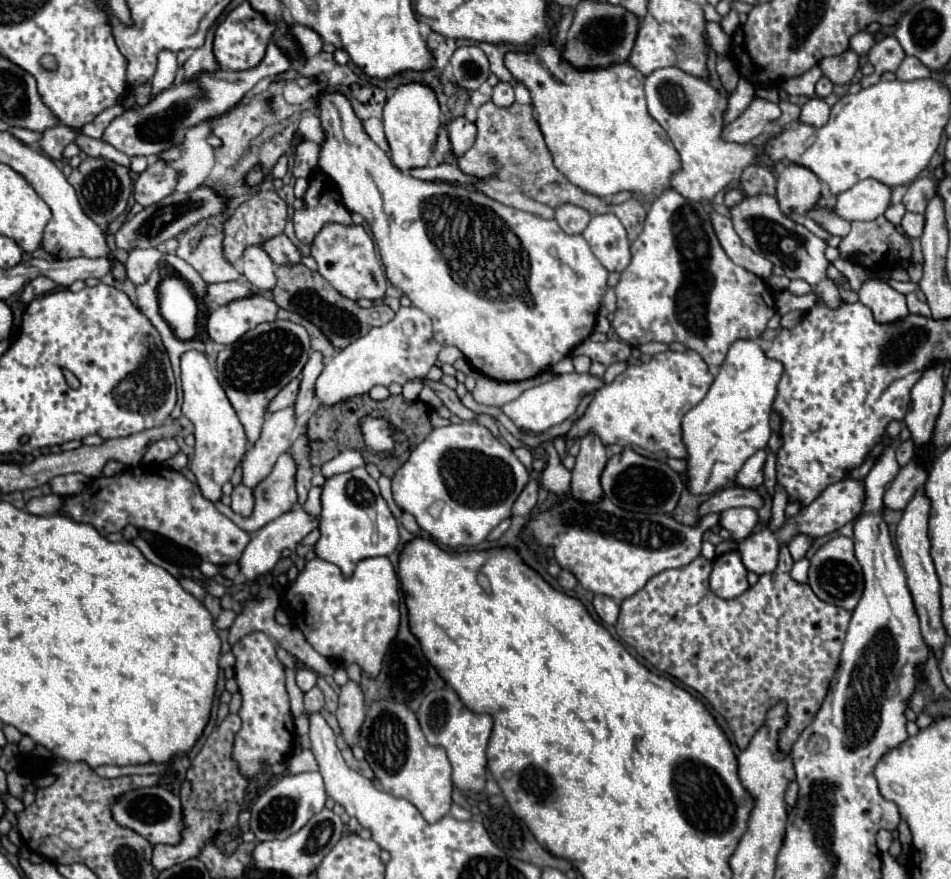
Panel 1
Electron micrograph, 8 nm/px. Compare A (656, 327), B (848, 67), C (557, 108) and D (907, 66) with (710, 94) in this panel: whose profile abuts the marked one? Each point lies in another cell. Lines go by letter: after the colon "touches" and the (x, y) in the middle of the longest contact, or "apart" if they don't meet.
A: touches (685, 196)
B: apart
C: touches (663, 129)
D: apart

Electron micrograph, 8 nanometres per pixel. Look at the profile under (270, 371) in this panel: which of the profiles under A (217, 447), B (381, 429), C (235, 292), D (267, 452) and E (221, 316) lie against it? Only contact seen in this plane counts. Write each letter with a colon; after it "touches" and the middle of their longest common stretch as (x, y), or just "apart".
A: touches (231, 405)
B: apart
C: apart
D: touches (260, 431)
E: touches (249, 330)

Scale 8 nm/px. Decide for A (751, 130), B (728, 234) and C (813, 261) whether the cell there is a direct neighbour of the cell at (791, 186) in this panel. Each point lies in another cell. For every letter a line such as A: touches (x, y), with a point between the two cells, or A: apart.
A: apart
B: apart
C: touches (779, 206)

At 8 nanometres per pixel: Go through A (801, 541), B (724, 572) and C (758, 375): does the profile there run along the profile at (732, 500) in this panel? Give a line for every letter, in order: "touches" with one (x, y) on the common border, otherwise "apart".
A: apart
B: apart
C: touches (717, 490)

